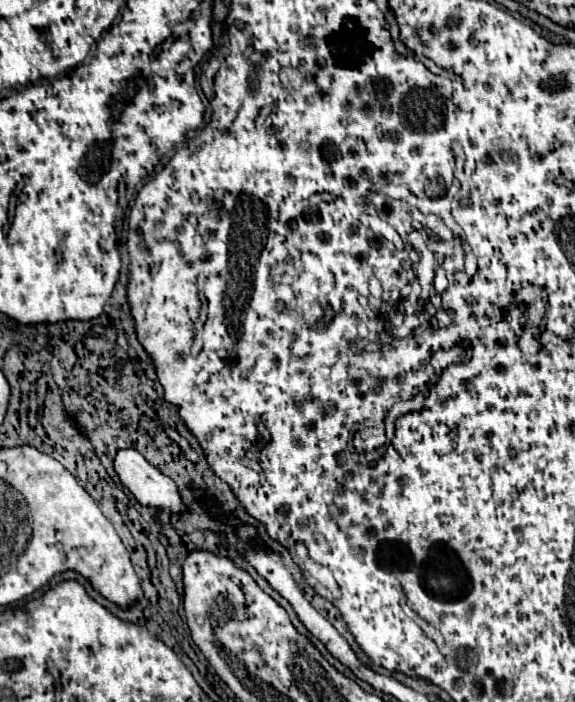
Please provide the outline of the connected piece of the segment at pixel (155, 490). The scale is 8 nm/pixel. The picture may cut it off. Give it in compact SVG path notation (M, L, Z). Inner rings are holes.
M118 451L114 459L114 469L122 485L130 489L138 503L174 515L188 511L176 483L162 471L158 471L154 465L150 465L138 451Z

